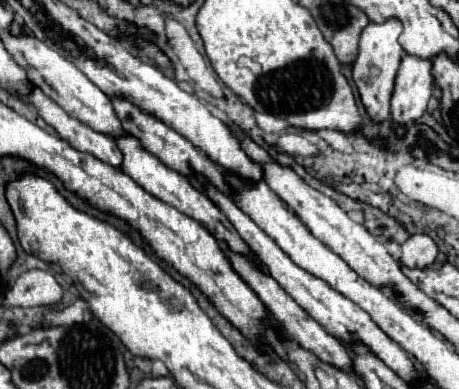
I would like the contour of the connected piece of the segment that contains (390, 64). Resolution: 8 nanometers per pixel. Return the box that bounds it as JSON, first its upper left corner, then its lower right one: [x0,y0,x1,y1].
[352,19,404,123]

